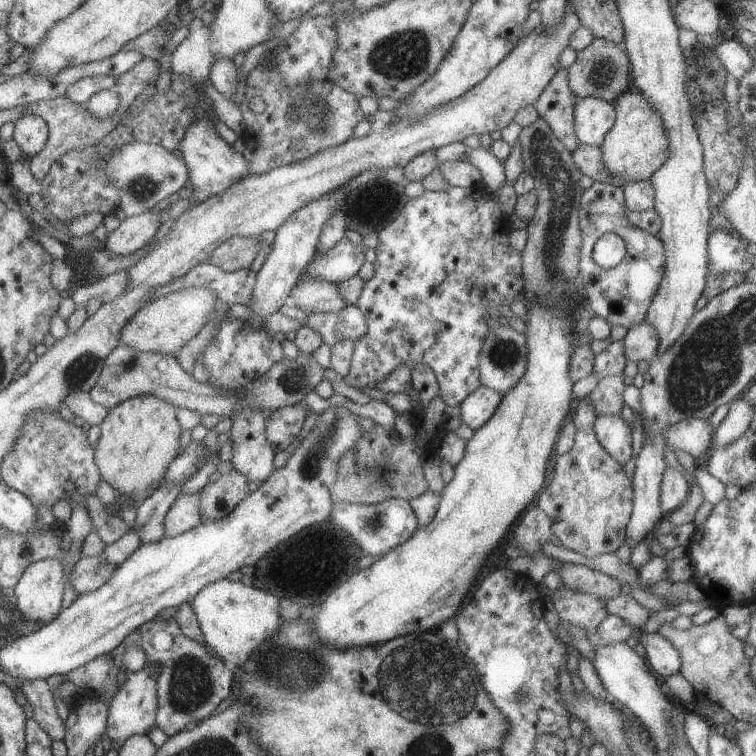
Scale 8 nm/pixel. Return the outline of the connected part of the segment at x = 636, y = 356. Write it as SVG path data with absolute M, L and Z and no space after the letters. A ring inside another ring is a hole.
M643 321L627 329L621 344L623 344L623 354L626 360L636 363L639 360L651 360L657 353L659 340L653 328Z

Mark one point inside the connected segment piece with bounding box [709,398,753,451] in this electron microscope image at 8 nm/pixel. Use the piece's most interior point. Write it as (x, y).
(734, 424)

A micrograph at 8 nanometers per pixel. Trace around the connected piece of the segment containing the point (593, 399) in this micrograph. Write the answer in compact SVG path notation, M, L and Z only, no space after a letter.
M623 376L600 378L595 388L587 394L595 416L621 416L624 390Z

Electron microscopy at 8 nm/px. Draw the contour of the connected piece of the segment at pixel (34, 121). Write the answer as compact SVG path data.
M24 114L13 124L12 139L25 157L32 157L44 147L48 137L48 126L42 118Z

